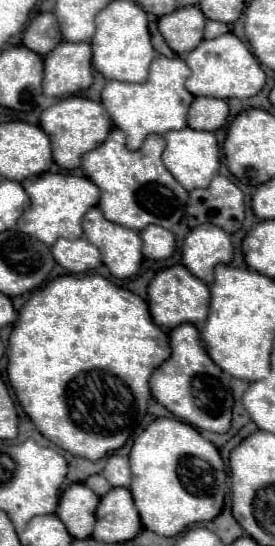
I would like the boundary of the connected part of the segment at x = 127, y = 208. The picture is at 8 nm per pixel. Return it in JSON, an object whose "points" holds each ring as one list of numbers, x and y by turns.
{"points":[[113,128,99,148,83,156,81,168,85,176,101,190,99,208,107,220,131,230,143,230,149,224,171,228,181,220,187,204,187,190,163,166,163,148,165,138,155,134,147,136,143,146,133,152,121,144,121,130]]}

